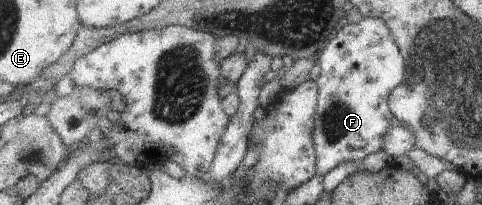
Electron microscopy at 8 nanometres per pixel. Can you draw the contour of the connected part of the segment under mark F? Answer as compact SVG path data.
M364 18L360 24L348 24L328 43L326 50L320 54L318 65L320 75L317 78L319 103L315 114L313 141L317 152L318 174L326 176L337 166L347 162L362 162L372 153L382 151L388 131L392 129L394 113L389 100L392 91L399 87L406 78L406 62L395 36L392 36L385 20L381 18Z

